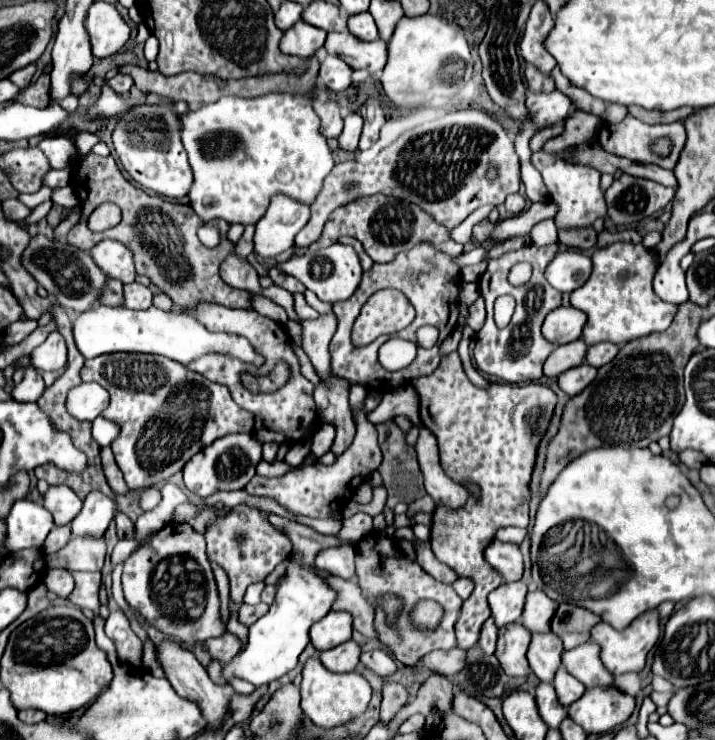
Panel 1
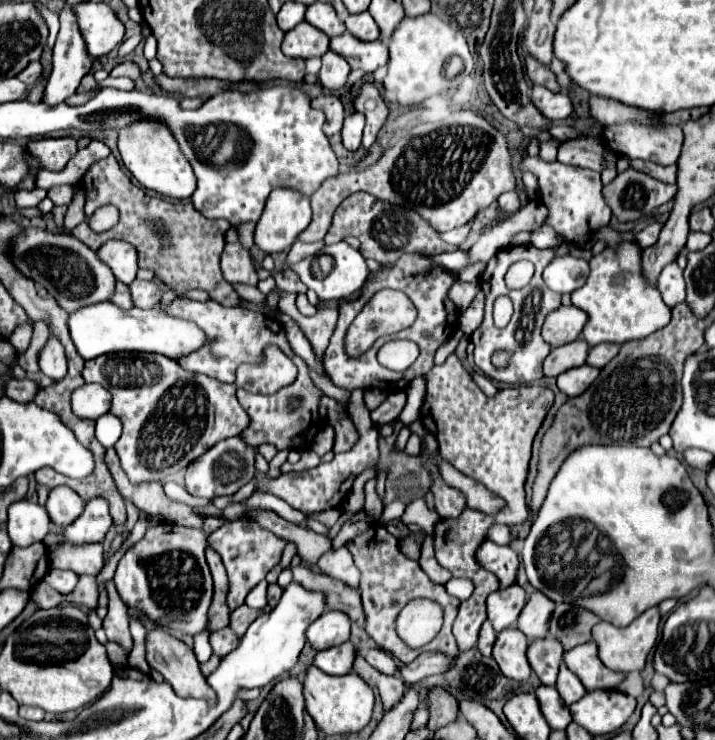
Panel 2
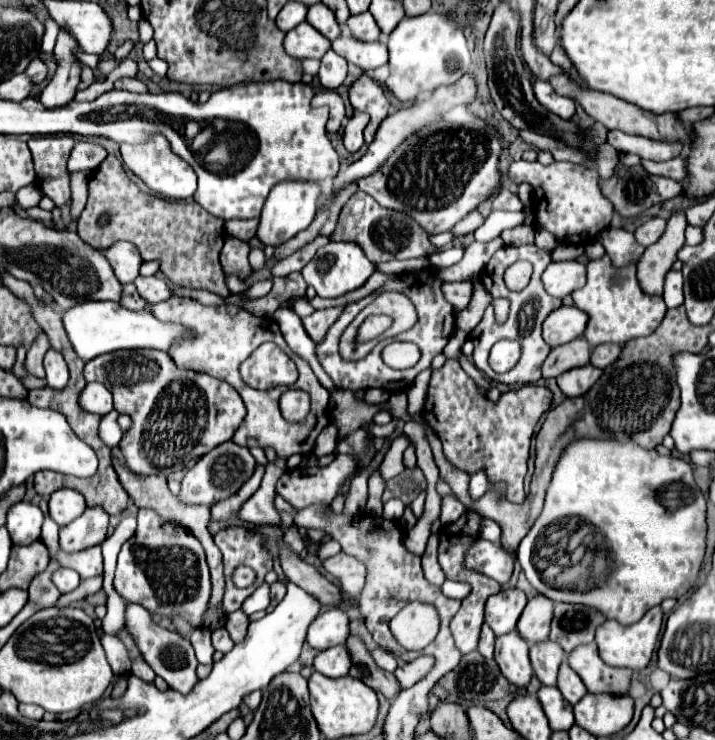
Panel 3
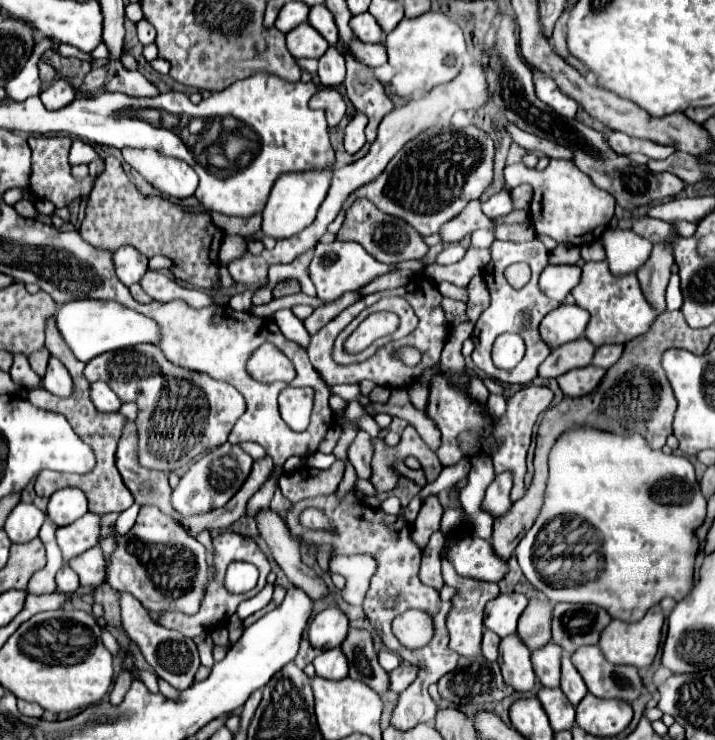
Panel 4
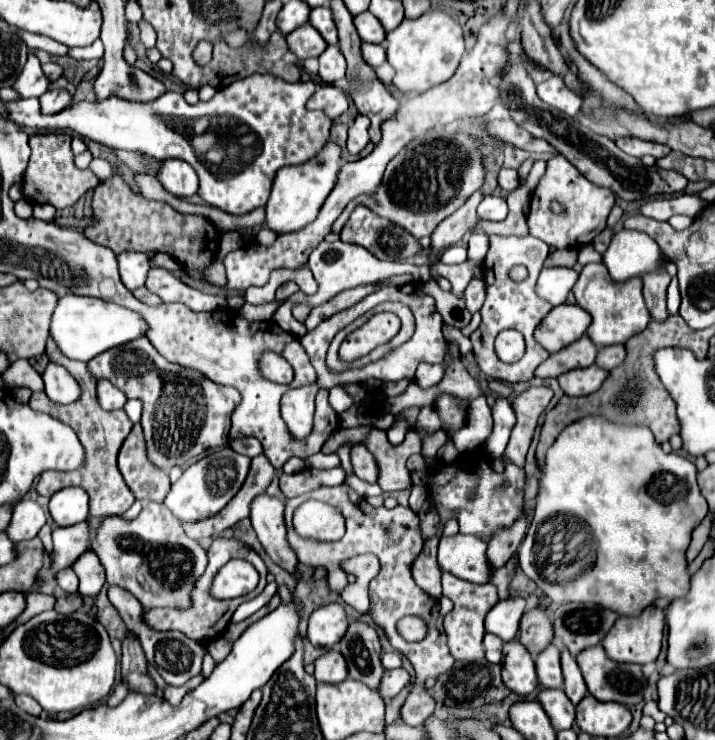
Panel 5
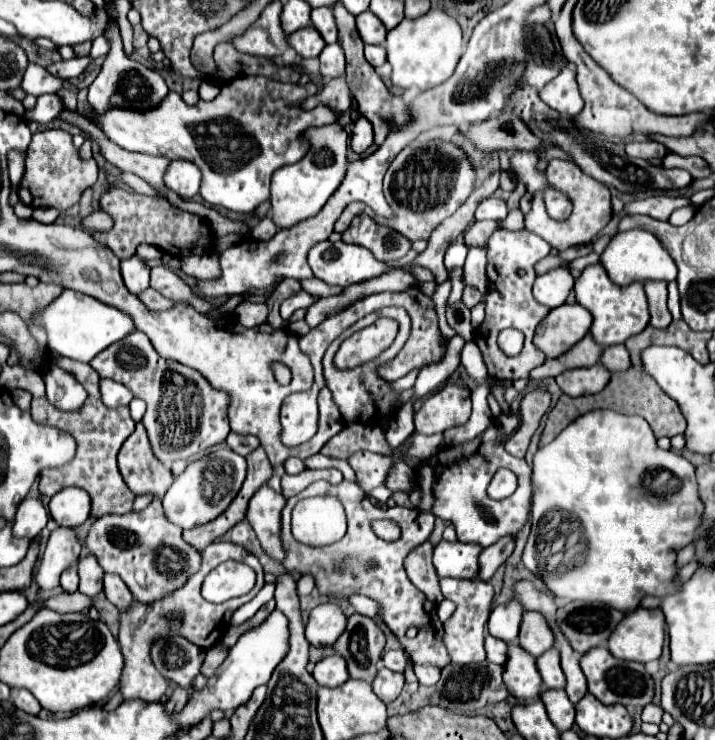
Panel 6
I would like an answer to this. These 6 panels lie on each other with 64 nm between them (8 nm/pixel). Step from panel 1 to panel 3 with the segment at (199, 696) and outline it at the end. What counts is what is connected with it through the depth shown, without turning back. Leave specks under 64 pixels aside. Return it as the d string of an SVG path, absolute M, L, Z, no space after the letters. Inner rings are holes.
M134 602L126 604L126 630L132 634L138 650L142 652L142 658L148 662L148 666L158 676L162 676L170 688L174 688L182 694L188 694L194 688L194 684L198 682L198 678L196 678L198 660L194 656L194 648L188 638L184 638L178 632L172 632L164 626L158 626L152 620L152 616L146 612L146 608L142 608L140 604L134 604Z

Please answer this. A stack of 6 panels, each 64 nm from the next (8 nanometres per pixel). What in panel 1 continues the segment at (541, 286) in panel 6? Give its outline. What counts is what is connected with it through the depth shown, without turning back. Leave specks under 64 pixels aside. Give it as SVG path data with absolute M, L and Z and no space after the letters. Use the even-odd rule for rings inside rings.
M562 250L546 268L546 280L558 292L572 292L580 288L592 272L592 262L588 256L572 250Z

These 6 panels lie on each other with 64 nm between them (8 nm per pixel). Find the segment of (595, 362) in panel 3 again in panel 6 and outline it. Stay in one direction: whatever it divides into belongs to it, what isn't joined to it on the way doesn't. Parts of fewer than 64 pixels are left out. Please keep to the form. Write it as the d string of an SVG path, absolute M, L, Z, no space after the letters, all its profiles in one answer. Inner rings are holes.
M624 344L608 346L604 348L600 362L604 362L610 372L624 372L630 368L630 354Z

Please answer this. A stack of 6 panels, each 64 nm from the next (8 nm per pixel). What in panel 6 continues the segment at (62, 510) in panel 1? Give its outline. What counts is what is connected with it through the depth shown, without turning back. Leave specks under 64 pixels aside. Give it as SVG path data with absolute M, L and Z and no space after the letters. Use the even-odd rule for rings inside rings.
M64 488L50 500L50 514L58 526L76 528L90 516L90 496L80 488Z

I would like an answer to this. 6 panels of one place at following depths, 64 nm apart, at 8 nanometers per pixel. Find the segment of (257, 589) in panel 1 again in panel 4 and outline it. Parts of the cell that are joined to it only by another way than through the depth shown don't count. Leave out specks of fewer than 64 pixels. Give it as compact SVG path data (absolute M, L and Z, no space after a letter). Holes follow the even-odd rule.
M266 584L254 598L248 598L248 600L244 600L244 602L238 606L236 616L238 616L240 620L244 620L244 618L248 618L250 614L262 610L262 608L272 600L272 592L274 592L274 586L272 586L272 584Z

